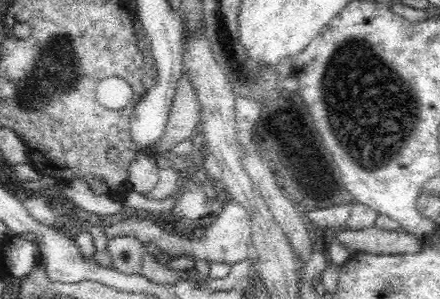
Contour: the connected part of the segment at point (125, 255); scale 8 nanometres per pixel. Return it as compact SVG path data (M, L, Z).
M118 236L108 240L106 250L112 258L114 270L125 275L141 273L145 244L132 236Z

